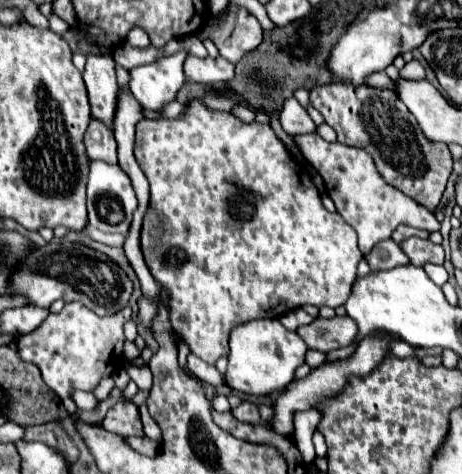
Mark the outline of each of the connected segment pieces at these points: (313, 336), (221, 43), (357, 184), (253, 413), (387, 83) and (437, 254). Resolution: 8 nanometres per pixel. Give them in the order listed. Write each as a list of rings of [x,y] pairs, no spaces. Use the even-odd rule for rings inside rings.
[[[335,316],[331,320],[315,318],[313,324],[299,326],[297,334],[305,340],[307,348],[329,352],[349,346],[357,336],[357,324],[349,316]]]
[[[233,2],[227,4],[225,14],[221,18],[209,18],[205,26],[197,32],[201,40],[209,38],[219,50],[219,56],[237,64],[243,54],[257,48],[263,40],[261,26],[257,18],[243,6]]]
[[[301,134],[293,136],[297,148],[305,156],[305,160],[321,174],[327,194],[335,202],[337,212],[345,218],[345,222],[359,236],[359,250],[363,254],[371,252],[371,248],[387,238],[391,238],[393,230],[399,224],[409,224],[415,228],[423,228],[427,232],[435,232],[441,224],[435,220],[435,214],[405,196],[401,190],[389,186],[381,174],[377,172],[373,158],[359,148],[343,146],[339,142],[325,142],[319,134]]]
[[[241,402],[235,410],[233,410],[233,416],[241,422],[249,422],[249,424],[259,424],[261,422],[261,416],[259,416],[259,408],[257,404],[253,402]]]
[[[377,72],[377,74],[371,74],[367,80],[365,80],[367,86],[373,86],[373,88],[389,88],[391,90],[391,80],[385,72]]]
[[[407,238],[401,244],[401,250],[407,254],[409,264],[413,266],[425,266],[427,262],[431,264],[443,264],[443,248],[421,238]]]

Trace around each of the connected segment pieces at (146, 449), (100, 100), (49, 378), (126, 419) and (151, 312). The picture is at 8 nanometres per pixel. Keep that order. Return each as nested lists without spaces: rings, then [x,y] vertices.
[[[127,438],[127,442],[129,442],[129,446],[133,448],[133,450],[137,450],[139,454],[143,454],[148,457],[157,456],[157,452],[159,452],[159,442],[155,442],[155,440],[149,440],[149,438]]]
[[[89,54],[83,80],[89,92],[91,118],[103,120],[107,128],[113,130],[113,116],[117,112],[117,94],[119,94],[113,56]]]
[[[69,302],[63,306],[63,310],[59,314],[49,314],[47,320],[33,332],[25,334],[19,338],[17,342],[17,350],[19,350],[19,356],[27,362],[33,362],[43,378],[45,378],[45,384],[57,392],[57,396],[63,400],[65,408],[69,412],[75,412],[73,408],[73,402],[69,398],[71,390],[85,390],[85,392],[91,392],[99,380],[103,376],[113,376],[113,372],[119,370],[119,362],[121,362],[121,354],[123,354],[123,342],[125,342],[125,336],[123,336],[123,324],[131,318],[131,308],[123,308],[121,312],[113,314],[113,316],[97,316],[93,314],[87,306],[83,306],[81,302]]]
[[[119,400],[113,404],[103,420],[103,428],[121,436],[143,436],[143,424],[139,420],[139,410],[129,400]]]
[[[141,298],[139,300],[139,320],[149,328],[151,326],[151,320],[153,316],[157,314],[157,306],[155,306],[155,300],[147,300],[147,298]]]

